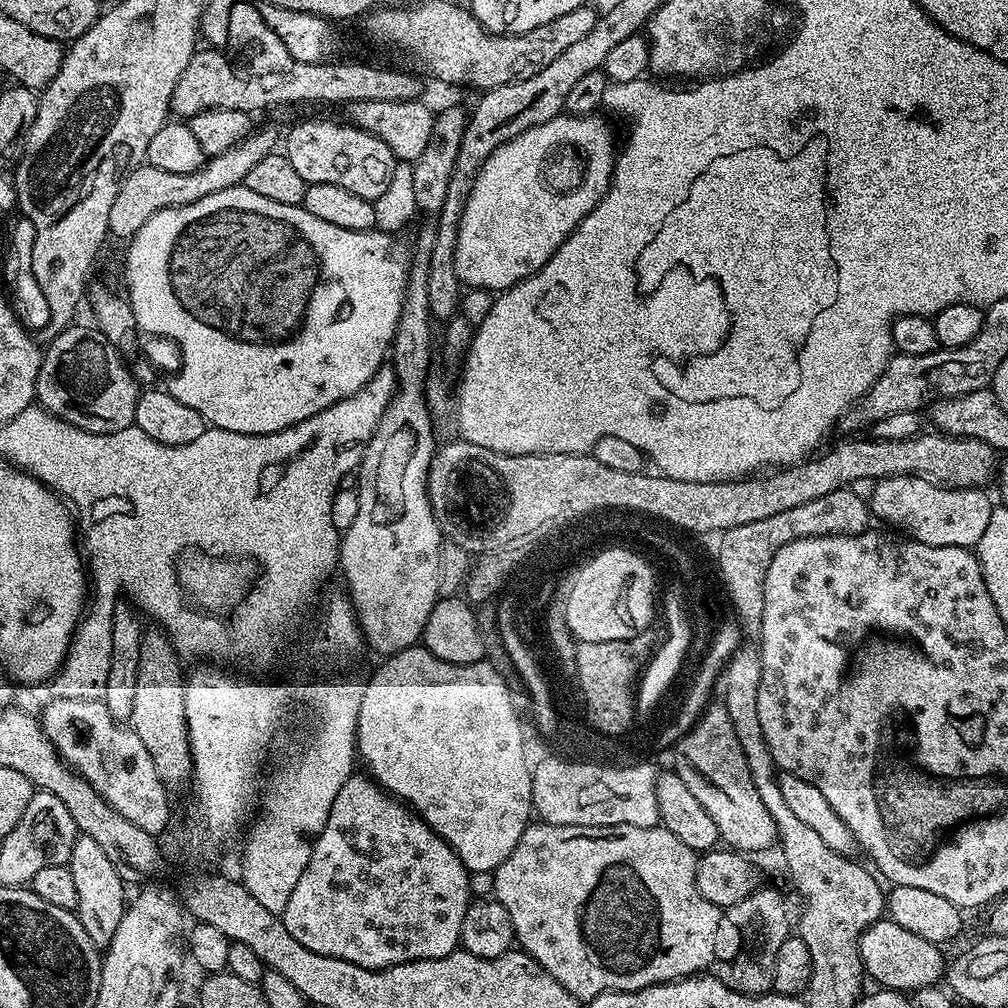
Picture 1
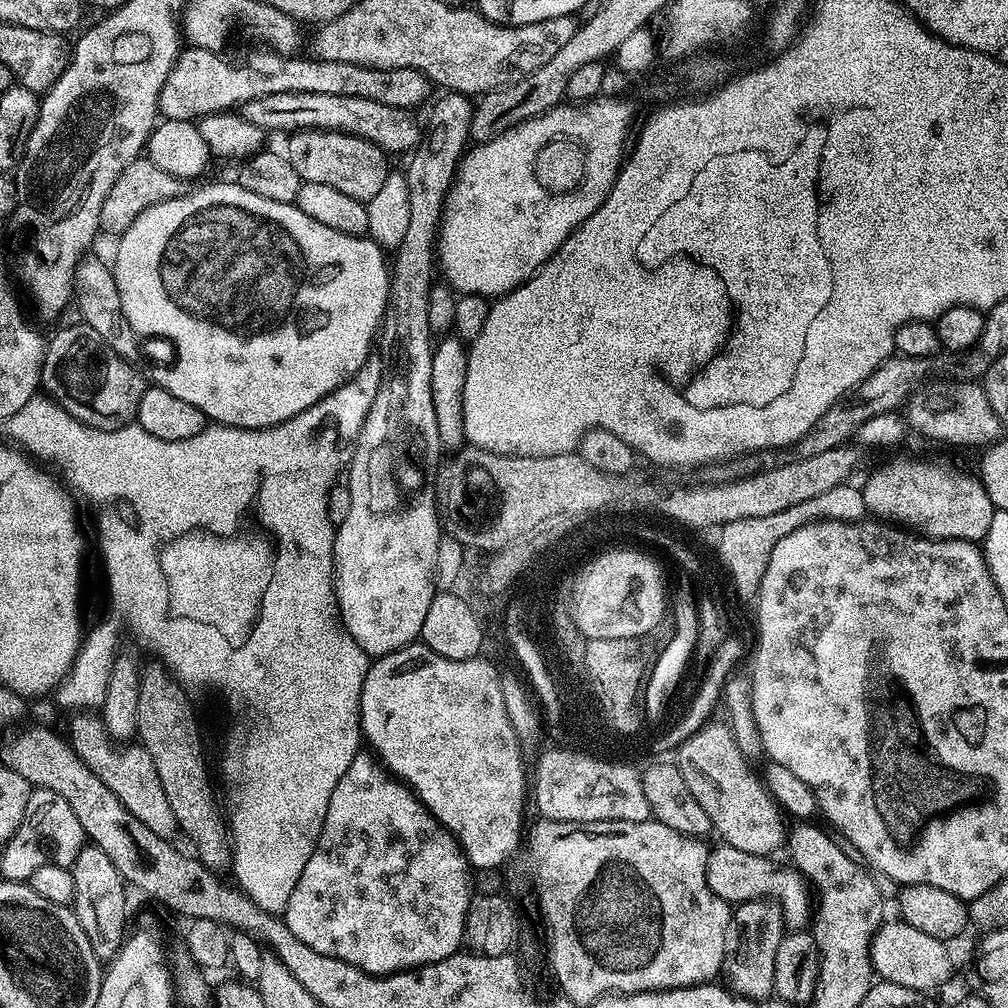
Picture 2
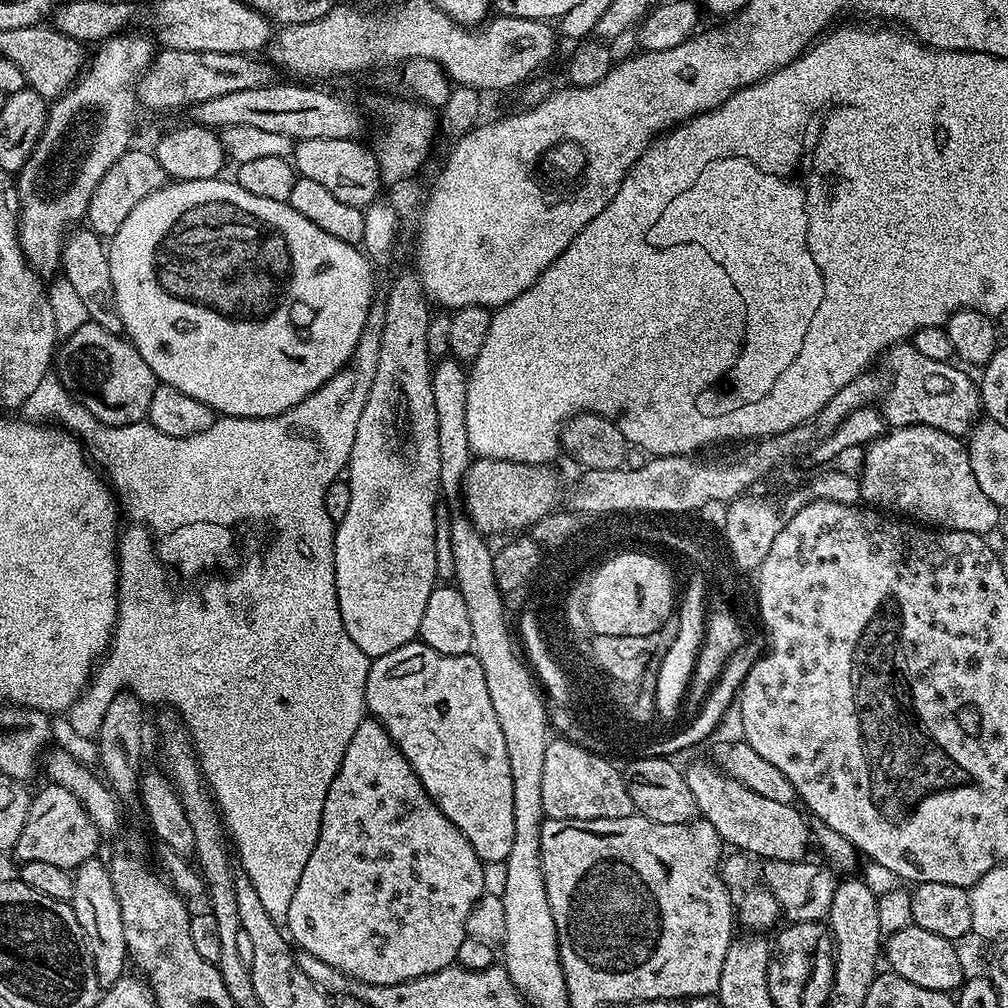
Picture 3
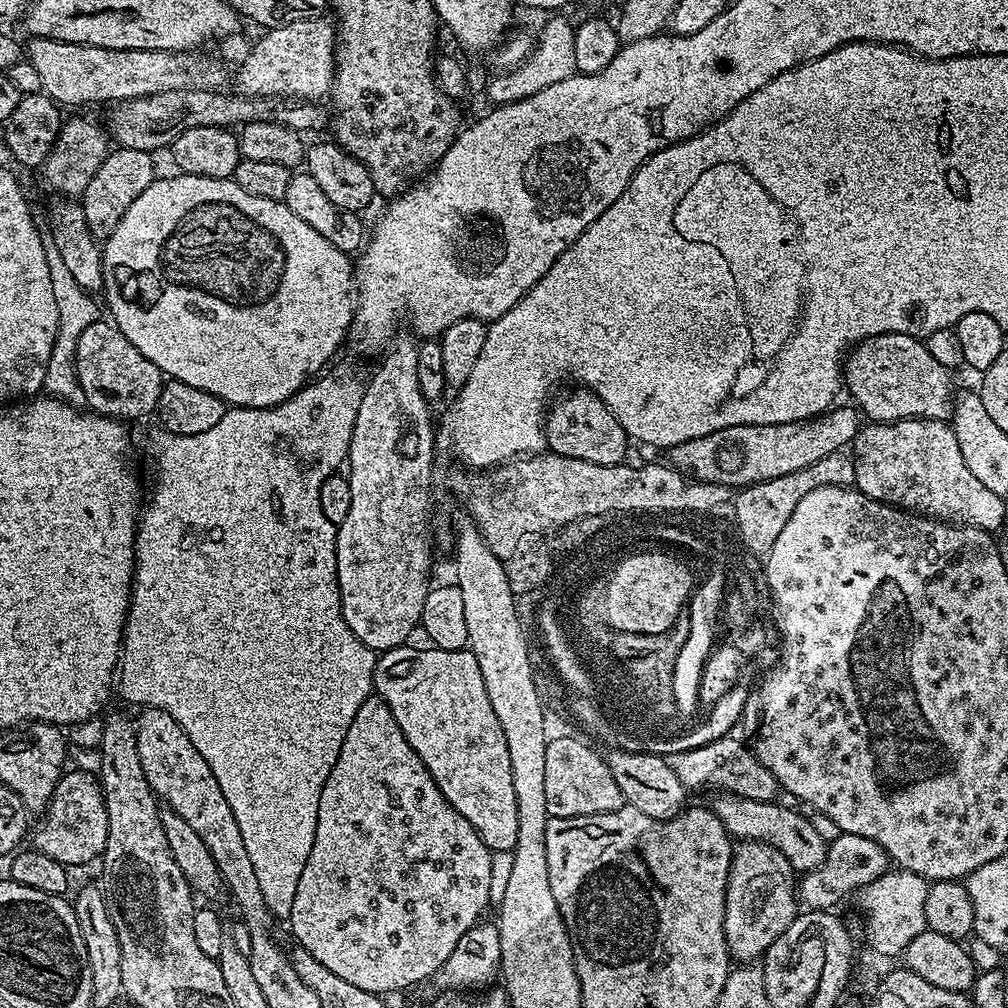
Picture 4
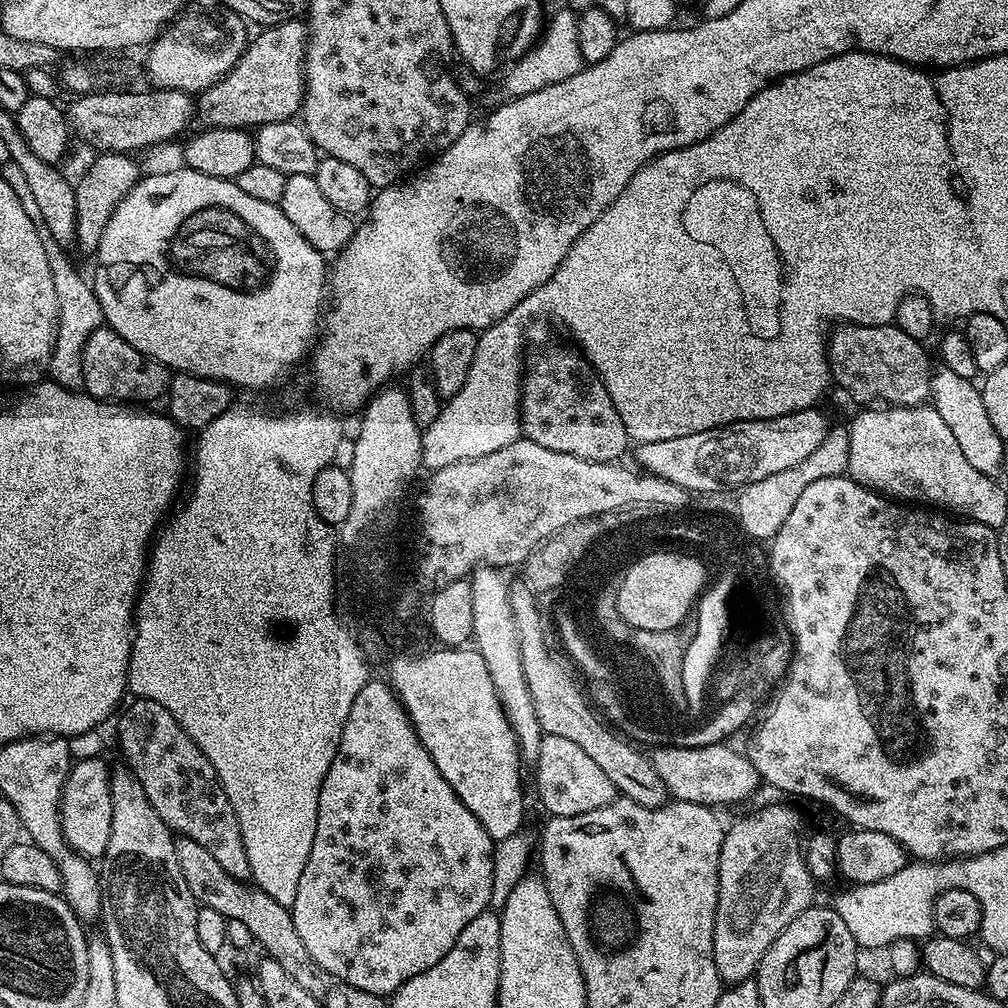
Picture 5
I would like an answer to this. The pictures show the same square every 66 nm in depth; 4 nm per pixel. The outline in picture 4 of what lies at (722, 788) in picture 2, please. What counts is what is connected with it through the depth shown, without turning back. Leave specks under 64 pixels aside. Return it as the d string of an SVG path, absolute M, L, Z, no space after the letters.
M729 792L717 795L717 800L710 804L712 813L722 822L722 826L726 826L729 836L737 841L745 840L761 840L764 844L772 844L775 848L780 849L780 853L790 862L792 871L797 874L812 872L818 866L822 866L822 862L828 853L829 841L824 840L824 836L803 816L800 812L795 812L792 808L783 808L780 802L754 802L750 798L742 798L735 796Z

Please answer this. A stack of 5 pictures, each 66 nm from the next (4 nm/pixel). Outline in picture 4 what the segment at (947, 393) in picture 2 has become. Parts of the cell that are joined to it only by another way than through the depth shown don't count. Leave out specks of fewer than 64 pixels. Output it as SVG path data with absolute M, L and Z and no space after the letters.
M887 332L861 340L845 355L842 365L842 384L853 396L861 413L872 422L895 422L898 420L942 420L947 421L952 414L954 391L953 373L942 362L937 362L930 354L923 339L905 332Z

